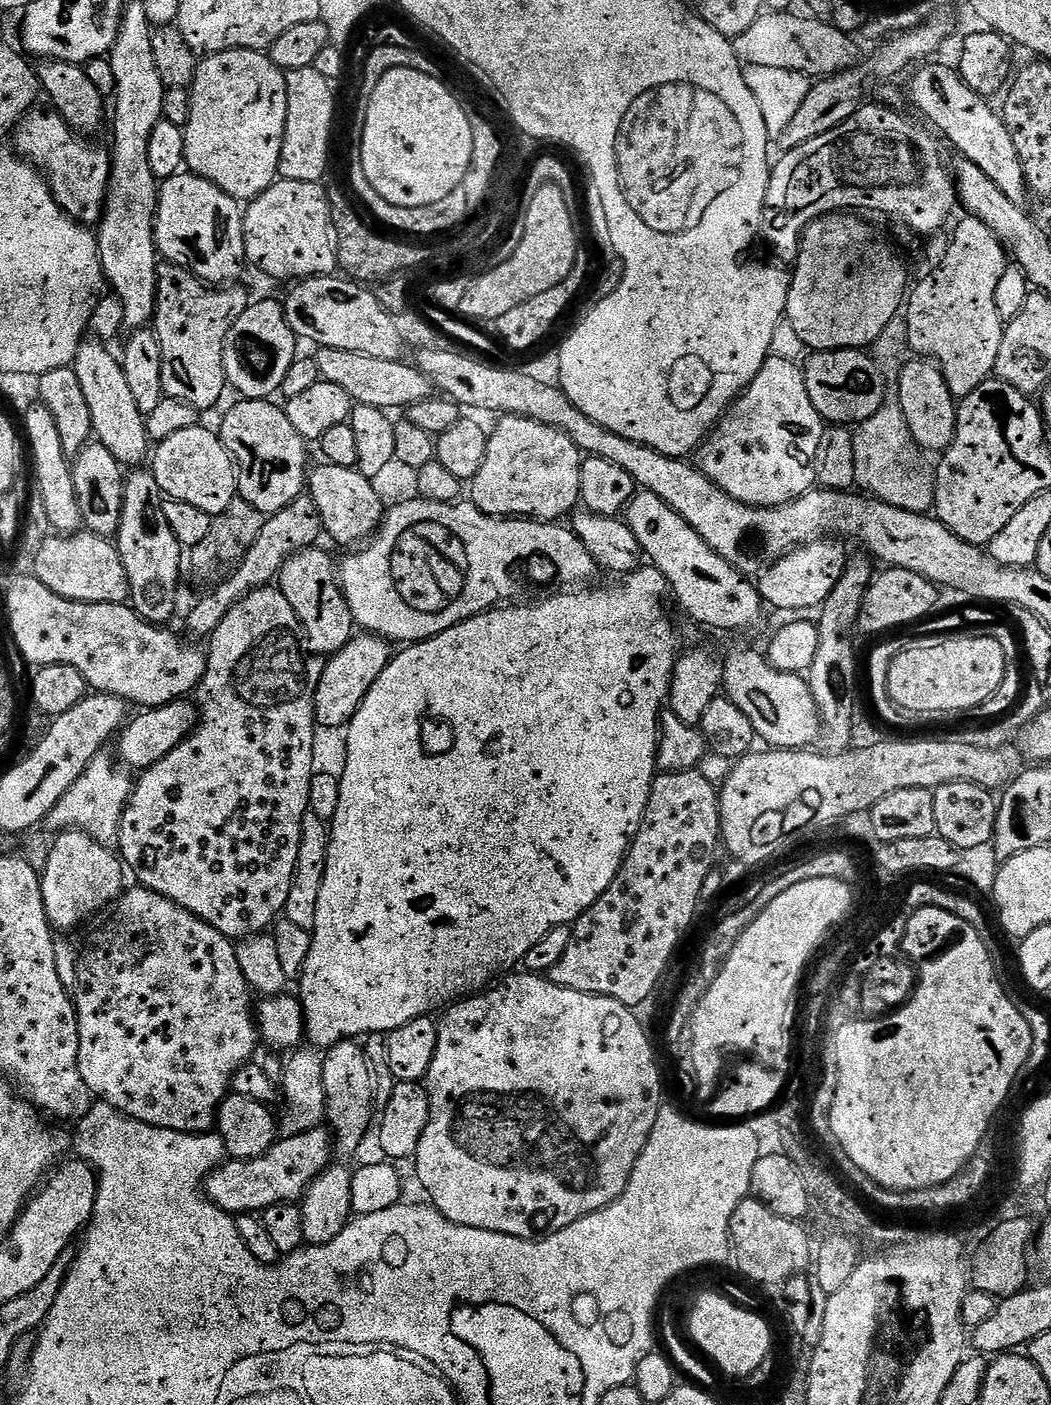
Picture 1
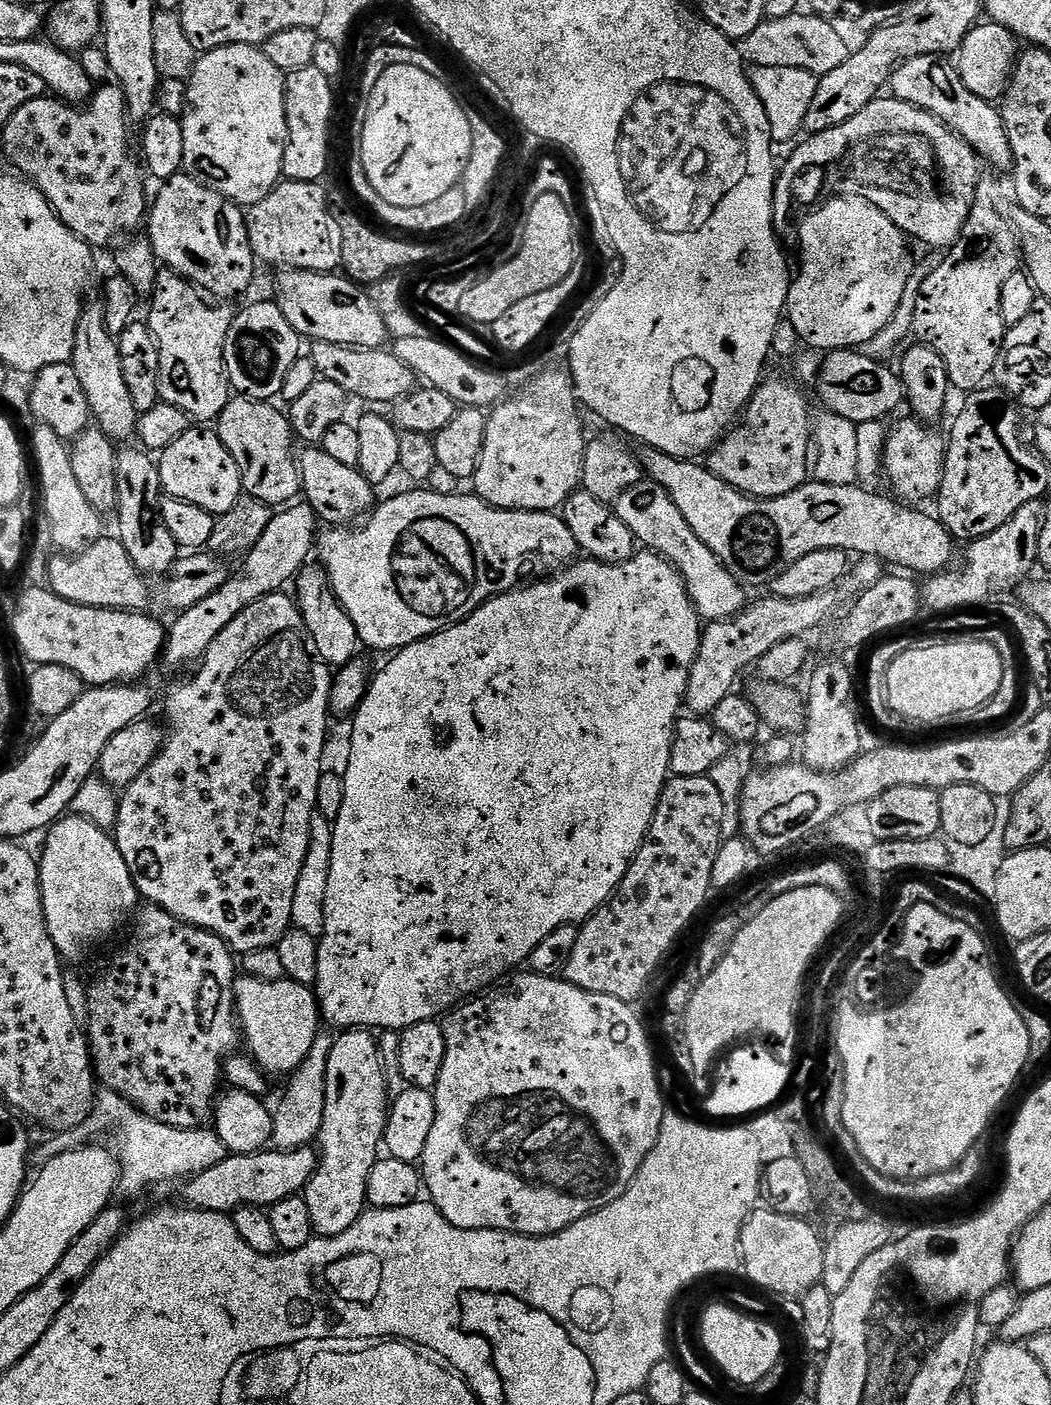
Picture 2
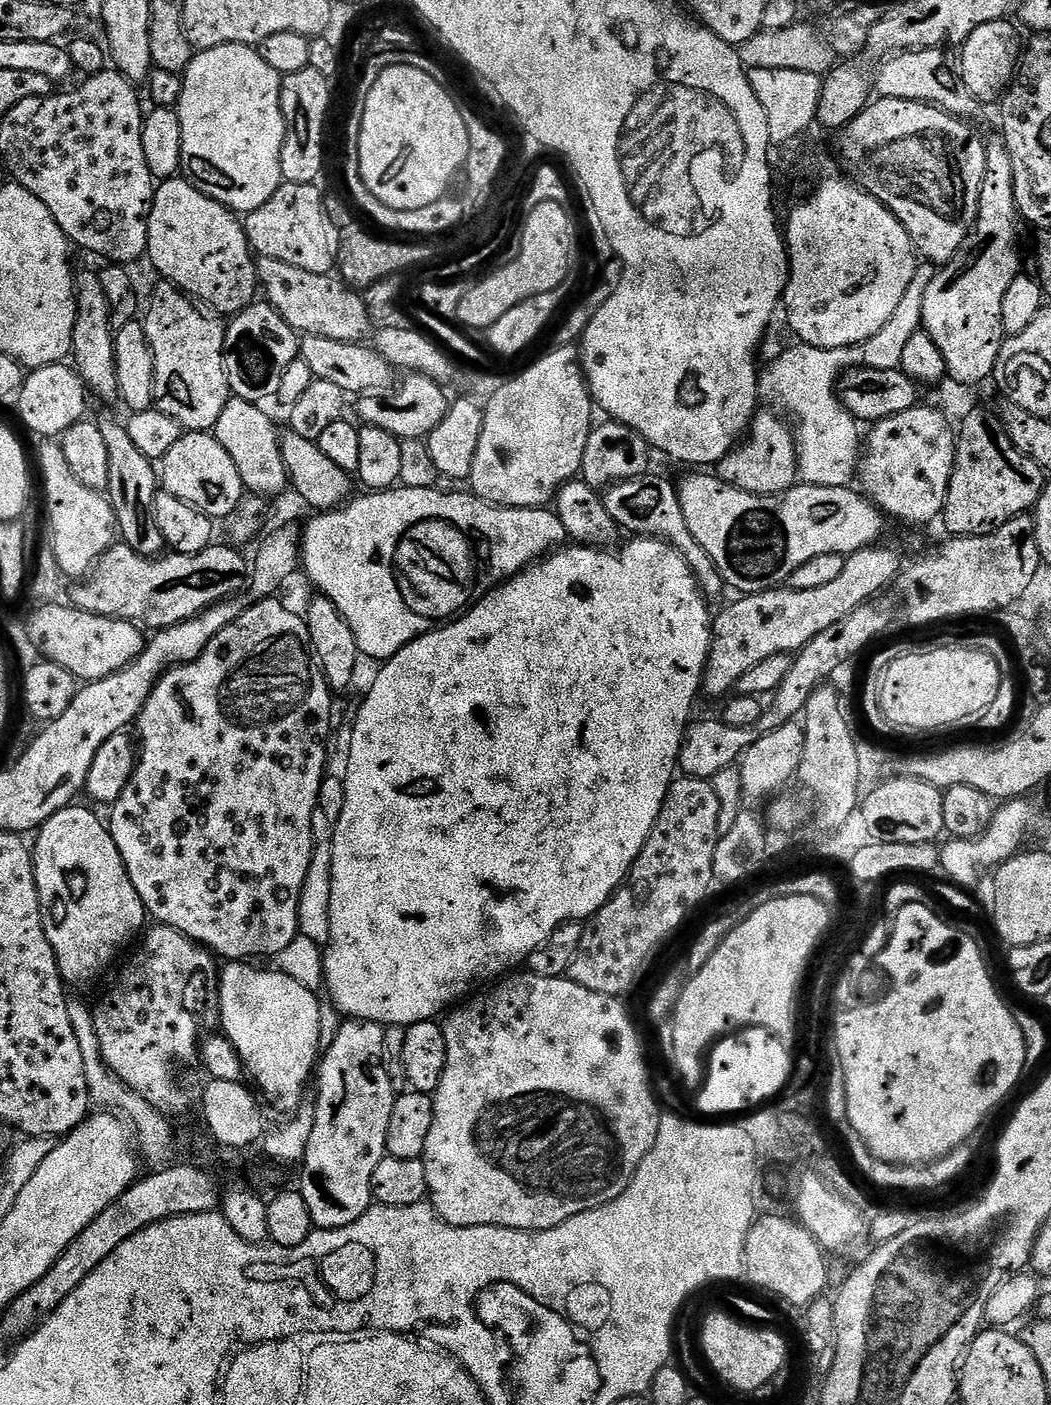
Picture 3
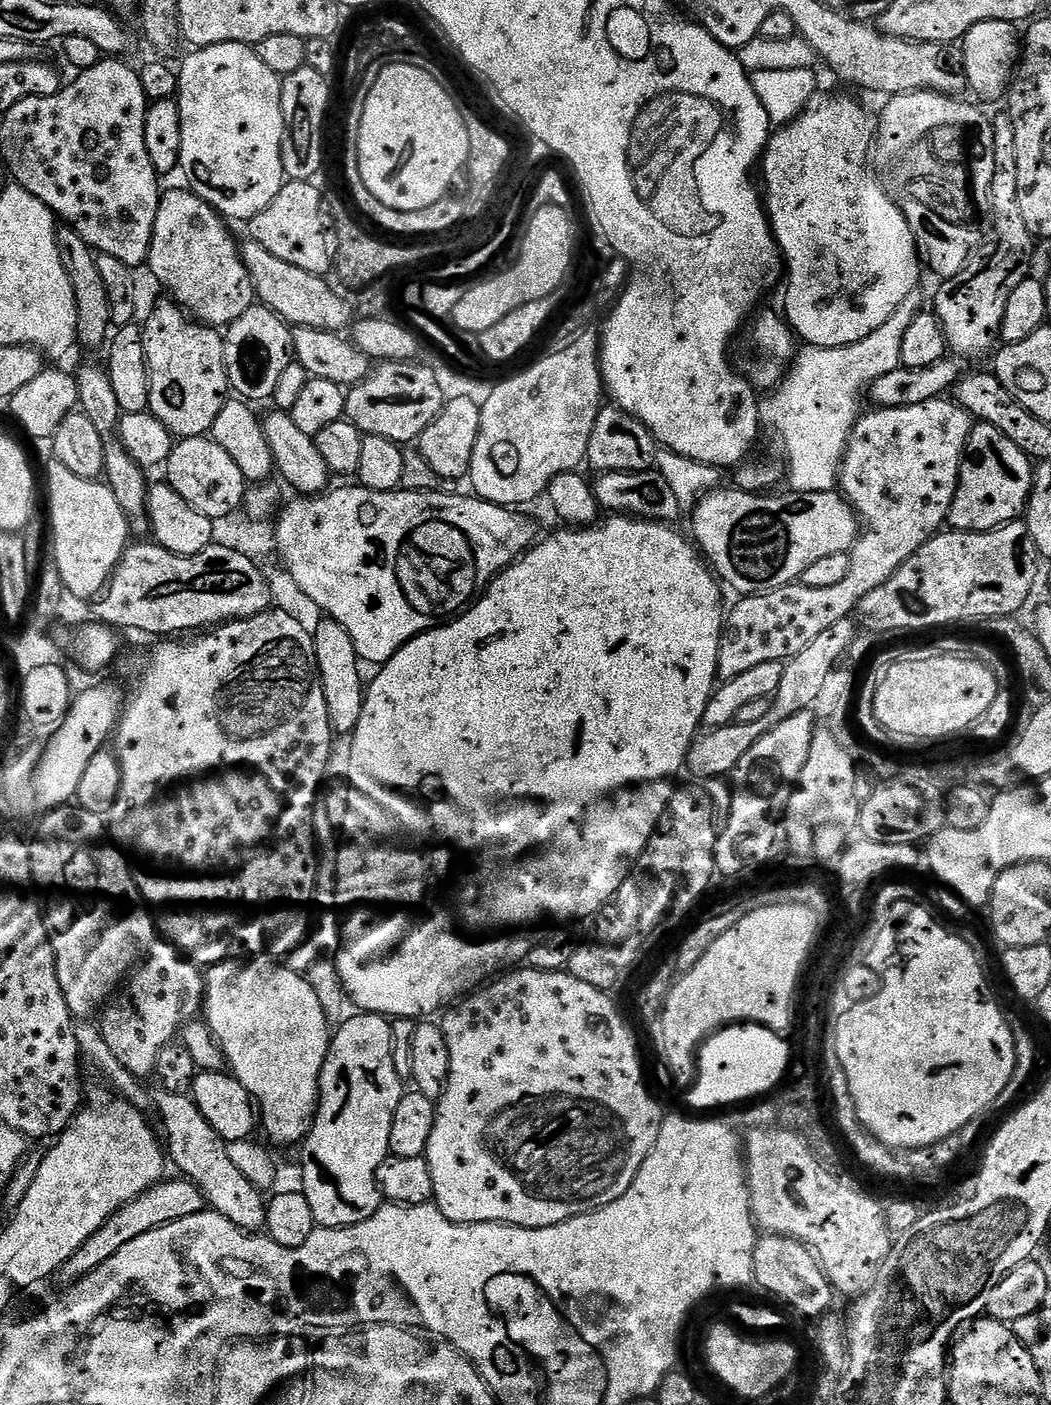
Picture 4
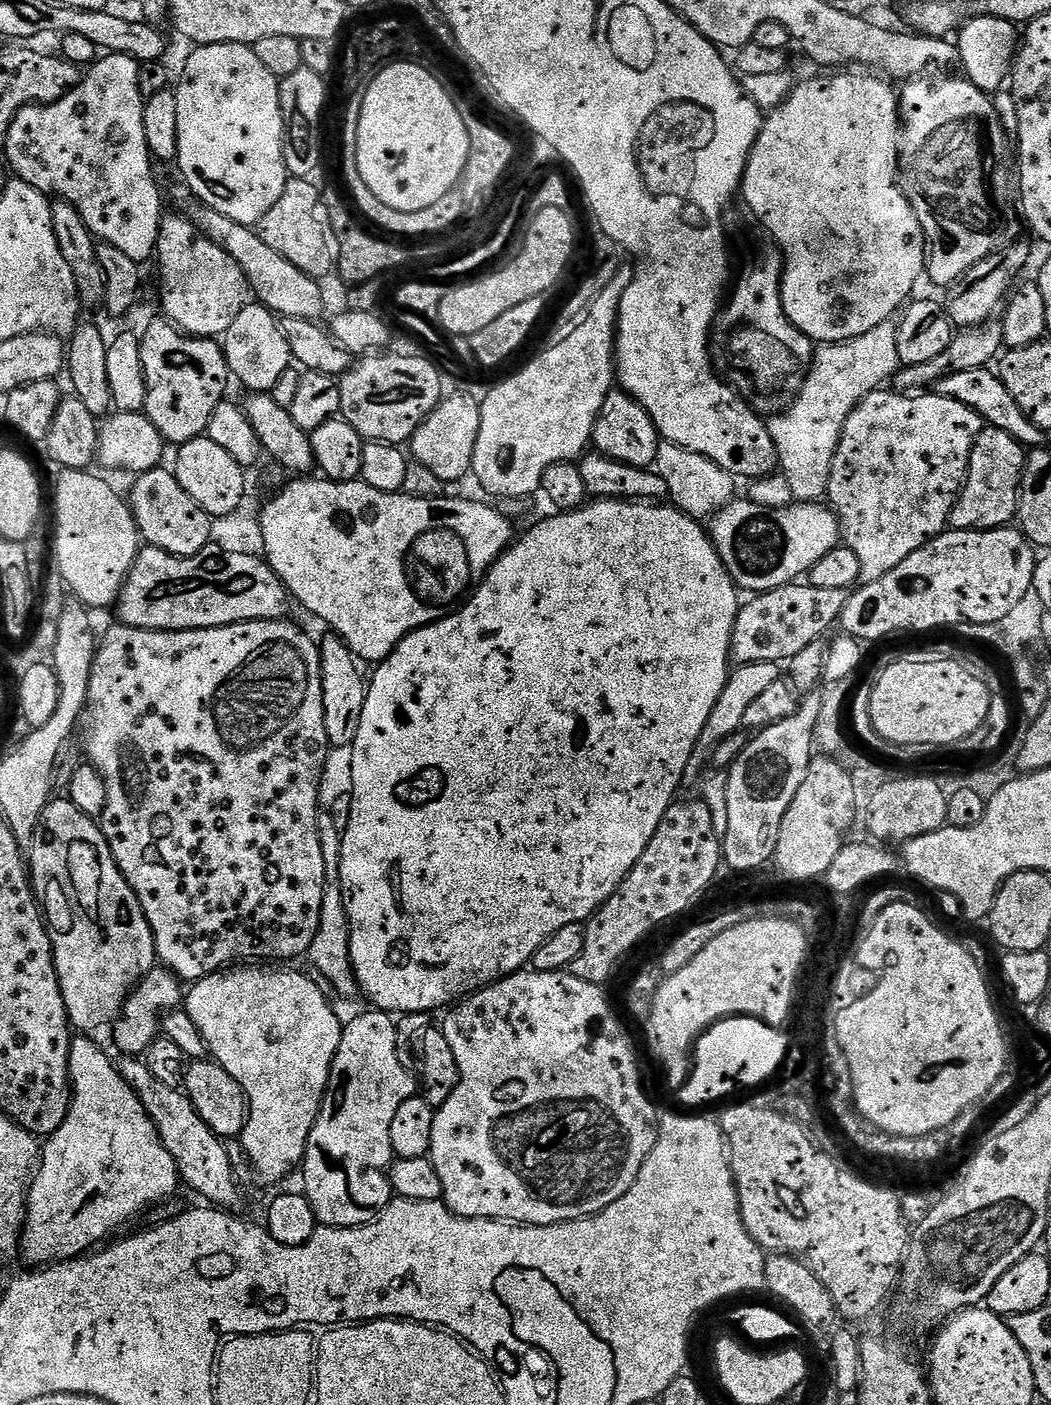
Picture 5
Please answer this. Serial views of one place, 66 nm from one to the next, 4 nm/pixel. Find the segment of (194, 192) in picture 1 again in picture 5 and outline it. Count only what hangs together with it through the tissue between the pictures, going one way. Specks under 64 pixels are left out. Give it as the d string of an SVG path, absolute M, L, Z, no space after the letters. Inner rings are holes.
M168 214L161 219L160 229L157 231L155 262L160 267L160 304L164 307L163 315L189 336L223 337L224 332L230 330L230 322L234 322L234 318L242 314L244 305L249 303L250 289L244 271L226 254L224 248L220 248L213 240L201 236L187 215Z

